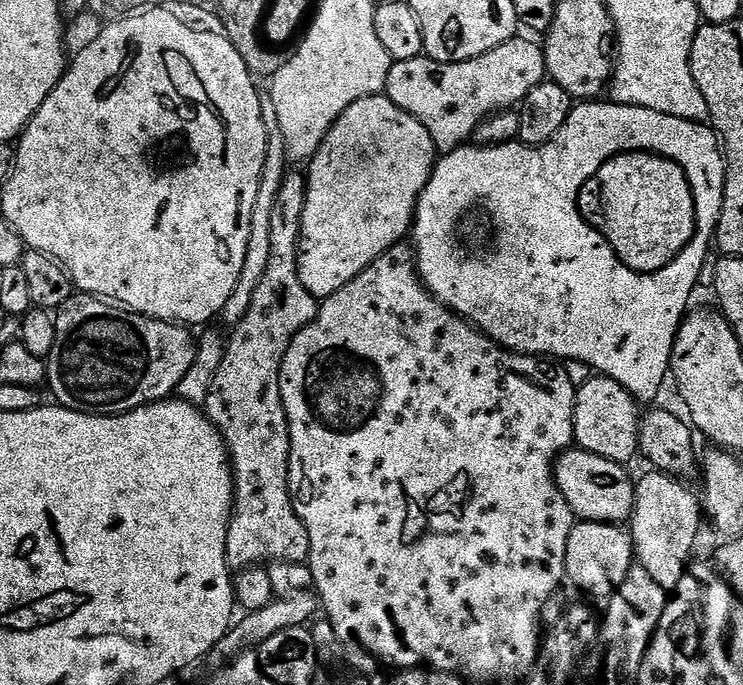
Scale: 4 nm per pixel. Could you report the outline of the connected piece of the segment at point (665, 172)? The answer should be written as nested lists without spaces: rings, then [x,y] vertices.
[[[628,156],[608,164],[602,170],[602,190],[606,190],[604,212],[608,215],[608,232],[612,242],[622,254],[622,262],[632,264],[633,270],[654,270],[662,264],[672,264],[676,256],[686,256],[692,248],[698,232],[698,200],[688,188],[686,176],[667,160],[662,158],[646,158],[646,156]]]

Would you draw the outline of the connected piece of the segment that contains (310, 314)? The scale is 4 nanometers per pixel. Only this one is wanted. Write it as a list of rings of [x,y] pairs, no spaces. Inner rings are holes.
[[[285,171],[284,181],[278,186],[278,198],[274,198],[274,211],[270,214],[270,266],[254,290],[254,302],[246,310],[246,318],[232,329],[227,337],[224,357],[214,375],[208,397],[203,402],[206,415],[220,432],[228,447],[228,459],[232,462],[232,482],[236,485],[236,498],[232,502],[232,521],[226,534],[226,558],[229,569],[254,568],[273,560],[305,562],[310,554],[310,534],[292,505],[288,489],[288,463],[290,462],[290,430],[280,389],[280,371],[286,358],[286,350],[293,338],[316,317],[317,297],[302,286],[298,278],[296,255],[300,252],[302,214],[308,197],[308,181],[305,173]]]

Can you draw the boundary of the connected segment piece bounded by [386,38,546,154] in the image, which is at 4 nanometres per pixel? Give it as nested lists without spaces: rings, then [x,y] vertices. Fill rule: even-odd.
[[[513,38],[502,46],[482,54],[478,58],[470,58],[466,62],[447,64],[430,60],[421,54],[413,60],[398,60],[393,63],[388,75],[386,95],[406,114],[418,118],[426,130],[430,130],[430,138],[436,144],[437,153],[452,152],[461,147],[465,142],[471,141],[472,132],[484,119],[494,112],[515,109],[523,104],[524,99],[540,84],[545,83],[546,69],[544,67],[544,50],[539,43],[532,40]]]

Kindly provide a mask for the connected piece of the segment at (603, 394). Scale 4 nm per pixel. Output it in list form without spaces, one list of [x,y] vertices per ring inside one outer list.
[[[593,374],[576,389],[576,409],[572,415],[575,443],[590,454],[598,454],[598,458],[610,458],[610,462],[627,465],[628,459],[638,452],[641,415],[638,401],[621,384],[609,376]]]

